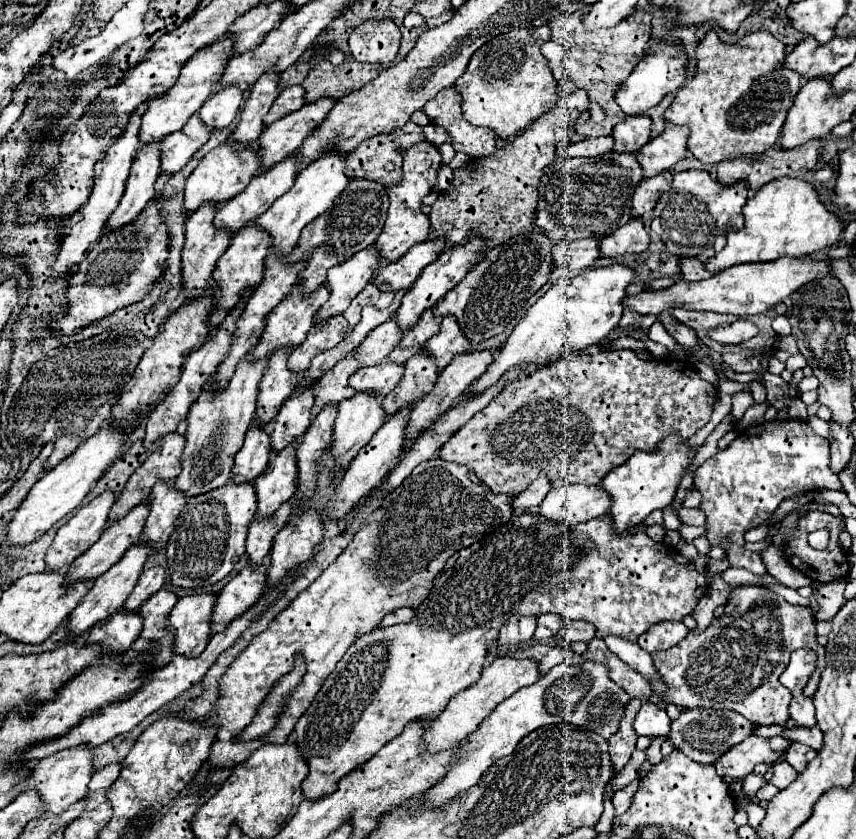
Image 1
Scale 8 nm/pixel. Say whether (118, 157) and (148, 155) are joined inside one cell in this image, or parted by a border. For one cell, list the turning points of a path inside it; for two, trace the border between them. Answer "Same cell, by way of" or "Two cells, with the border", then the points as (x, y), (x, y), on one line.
Two cells, with the border (107, 228), (107, 220), (117, 209), (123, 197), (132, 163), (142, 143)

